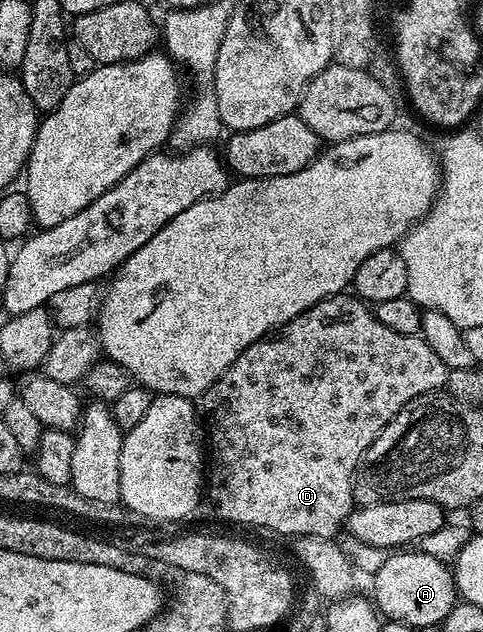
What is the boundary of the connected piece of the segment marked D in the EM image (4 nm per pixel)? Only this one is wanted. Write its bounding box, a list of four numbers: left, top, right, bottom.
[202,294,450,537]

